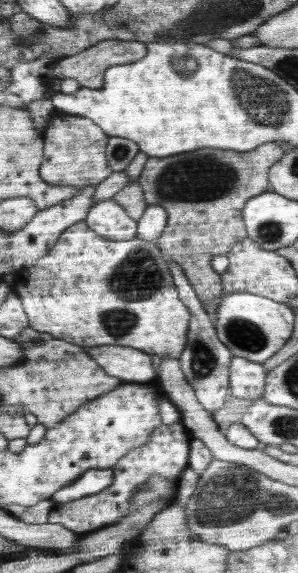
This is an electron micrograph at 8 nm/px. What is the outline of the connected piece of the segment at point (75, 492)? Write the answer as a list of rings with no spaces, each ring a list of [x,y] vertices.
[[[90,468],[76,480],[64,485],[51,497],[52,503],[62,504],[105,490],[112,483],[112,469]]]

